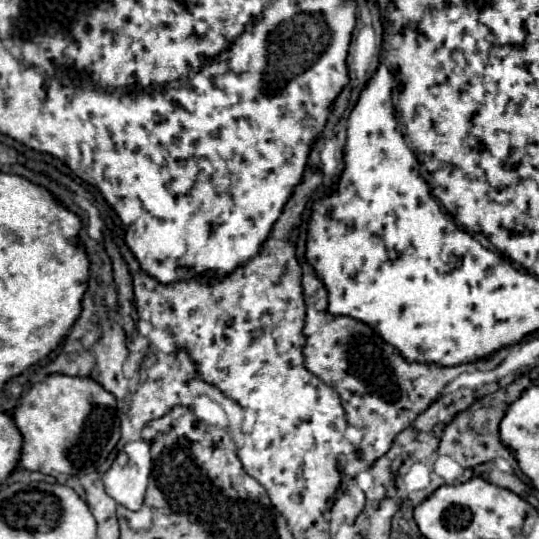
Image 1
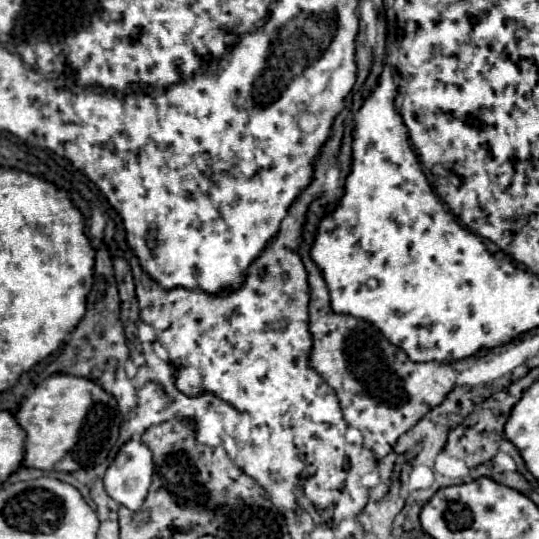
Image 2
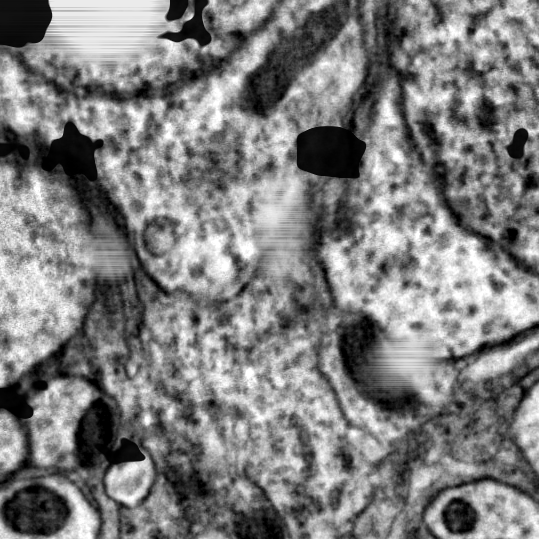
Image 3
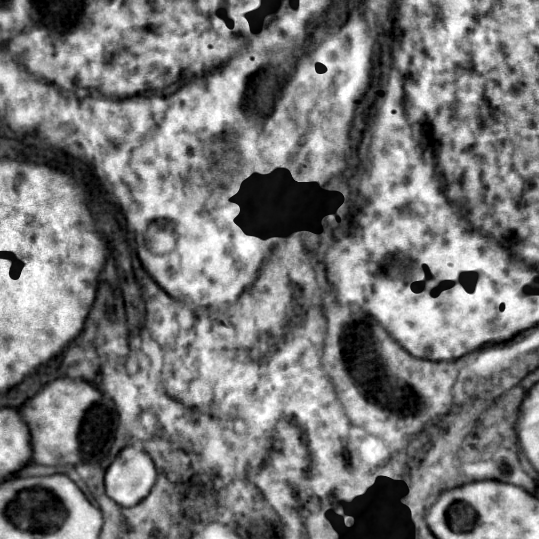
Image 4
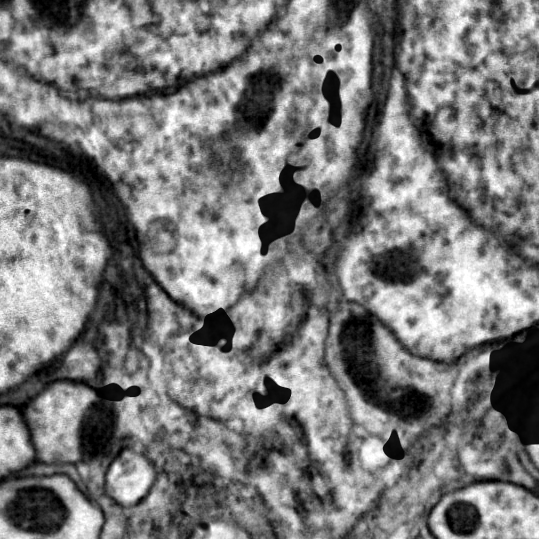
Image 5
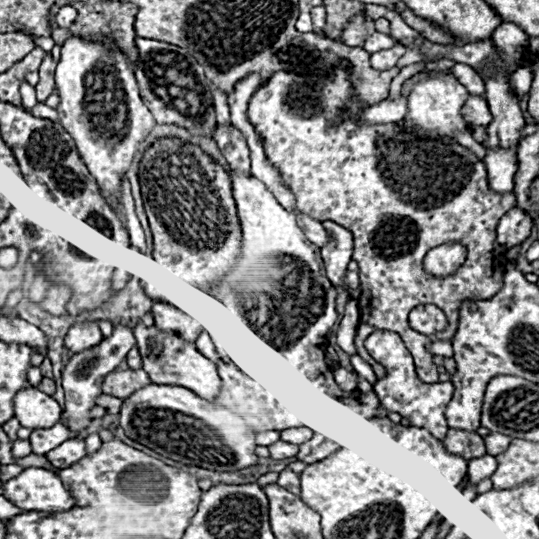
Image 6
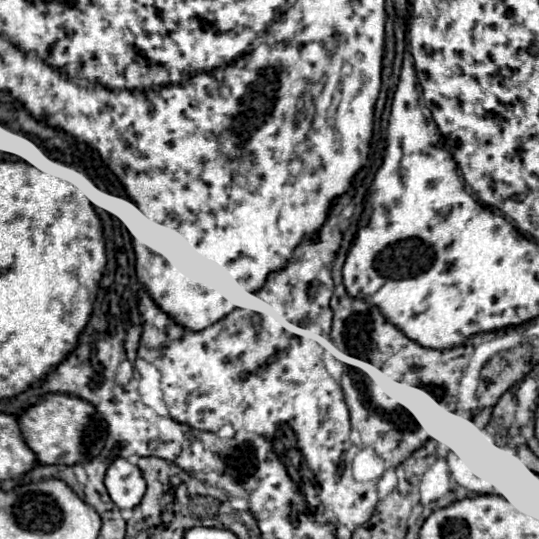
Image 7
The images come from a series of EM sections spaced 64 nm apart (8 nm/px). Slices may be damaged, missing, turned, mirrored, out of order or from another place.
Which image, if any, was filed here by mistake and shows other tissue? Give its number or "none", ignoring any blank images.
6

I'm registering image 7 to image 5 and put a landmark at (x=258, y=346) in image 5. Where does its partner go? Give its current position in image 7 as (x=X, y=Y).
(x=255, y=351)

